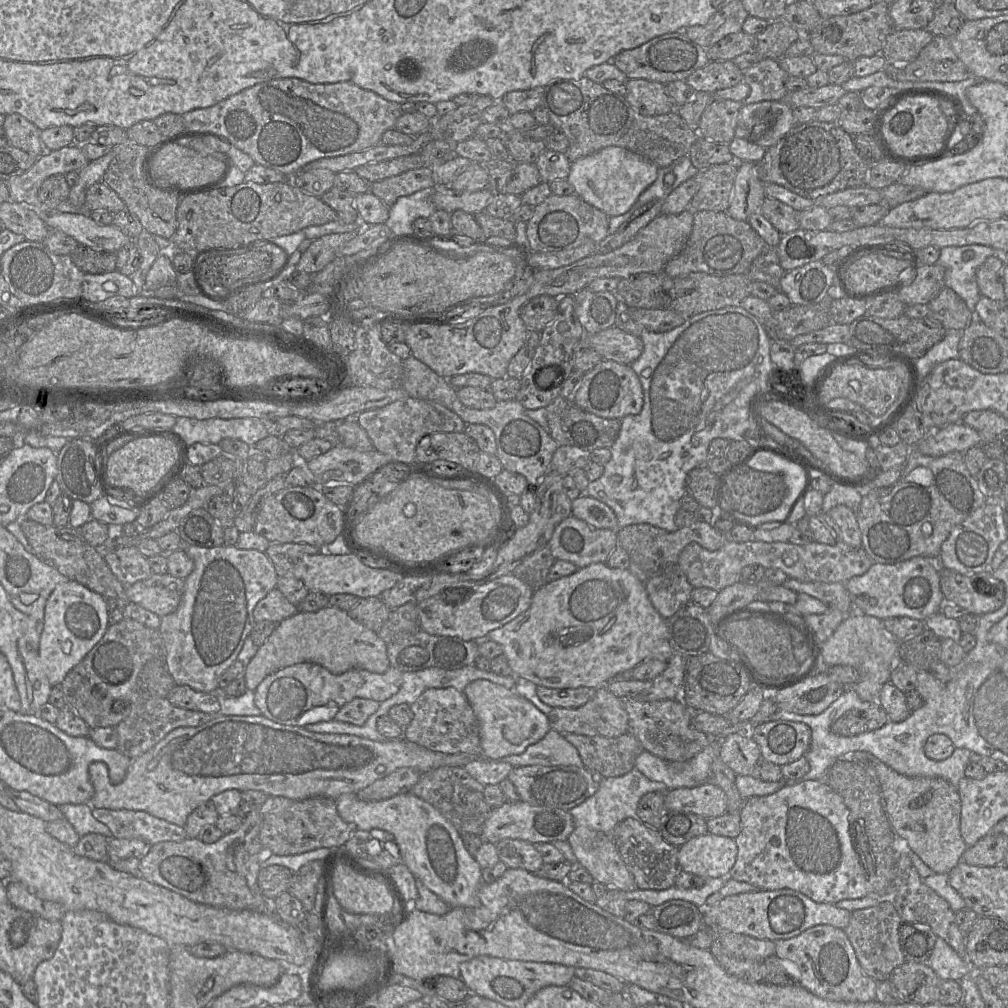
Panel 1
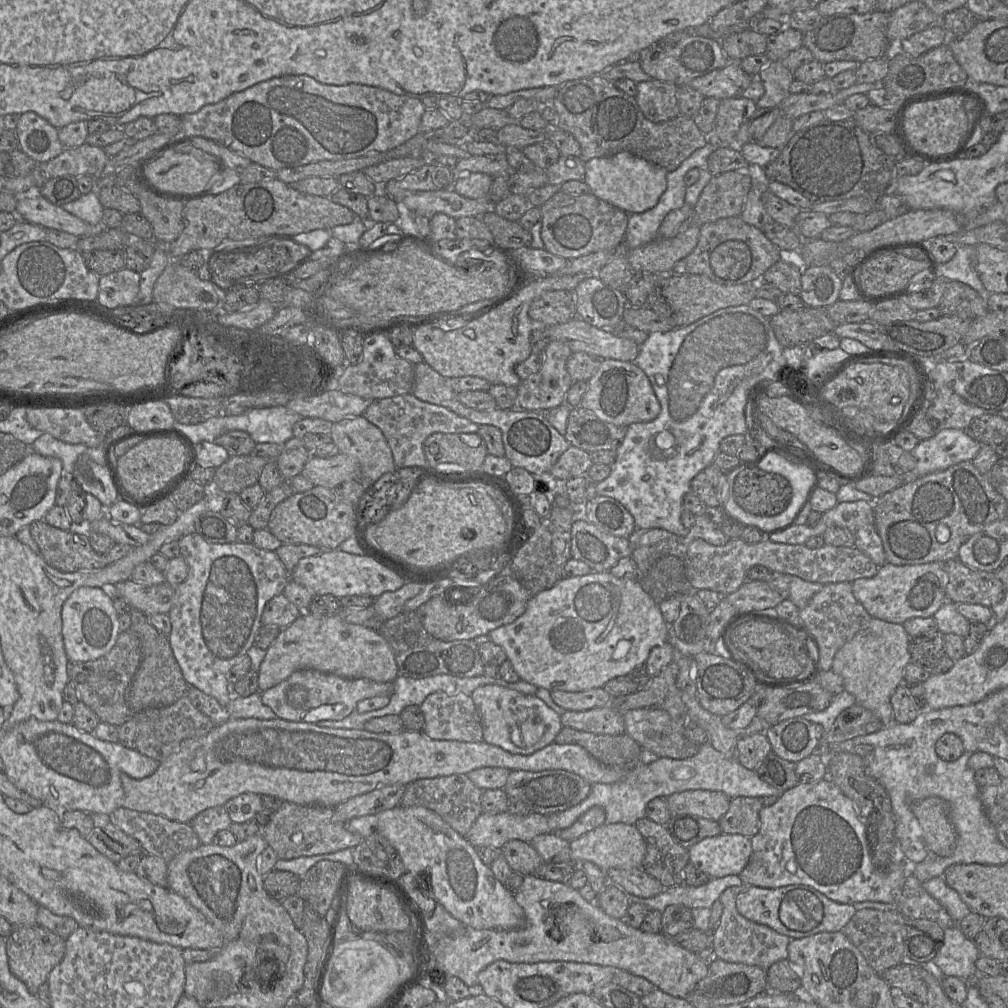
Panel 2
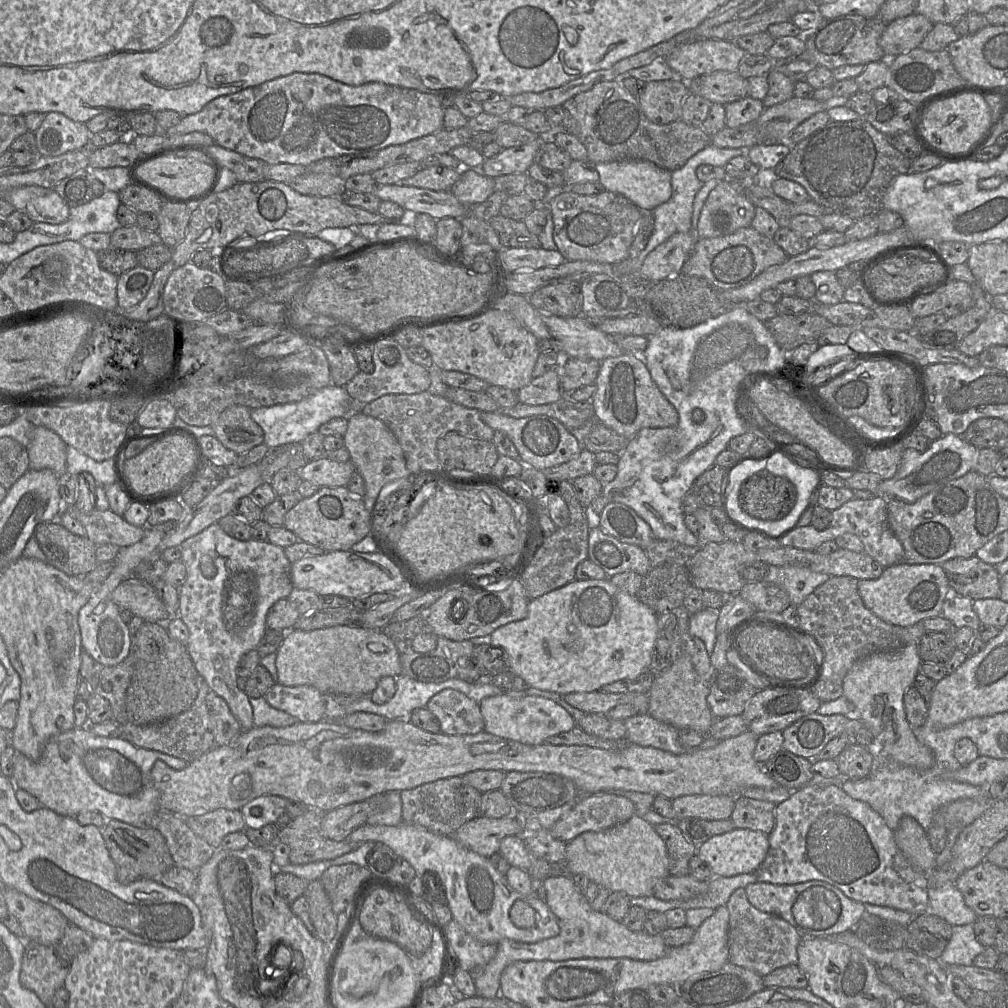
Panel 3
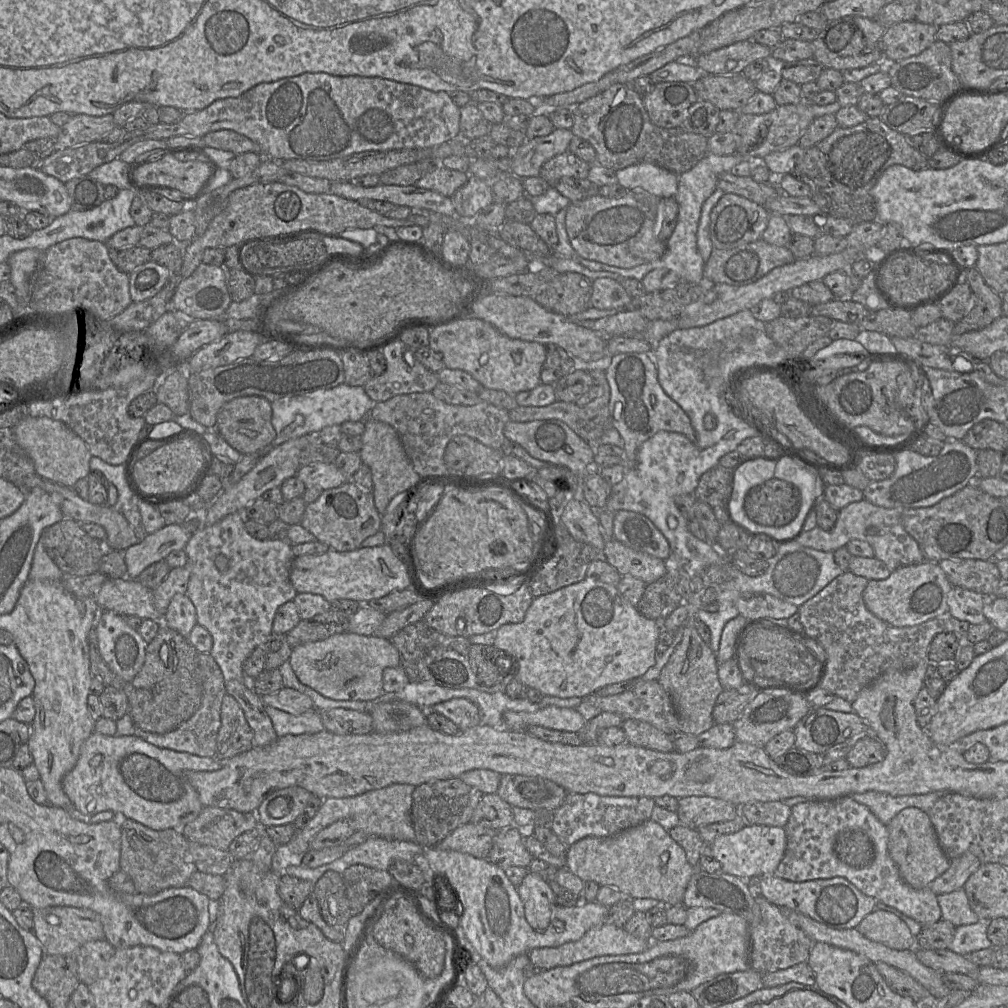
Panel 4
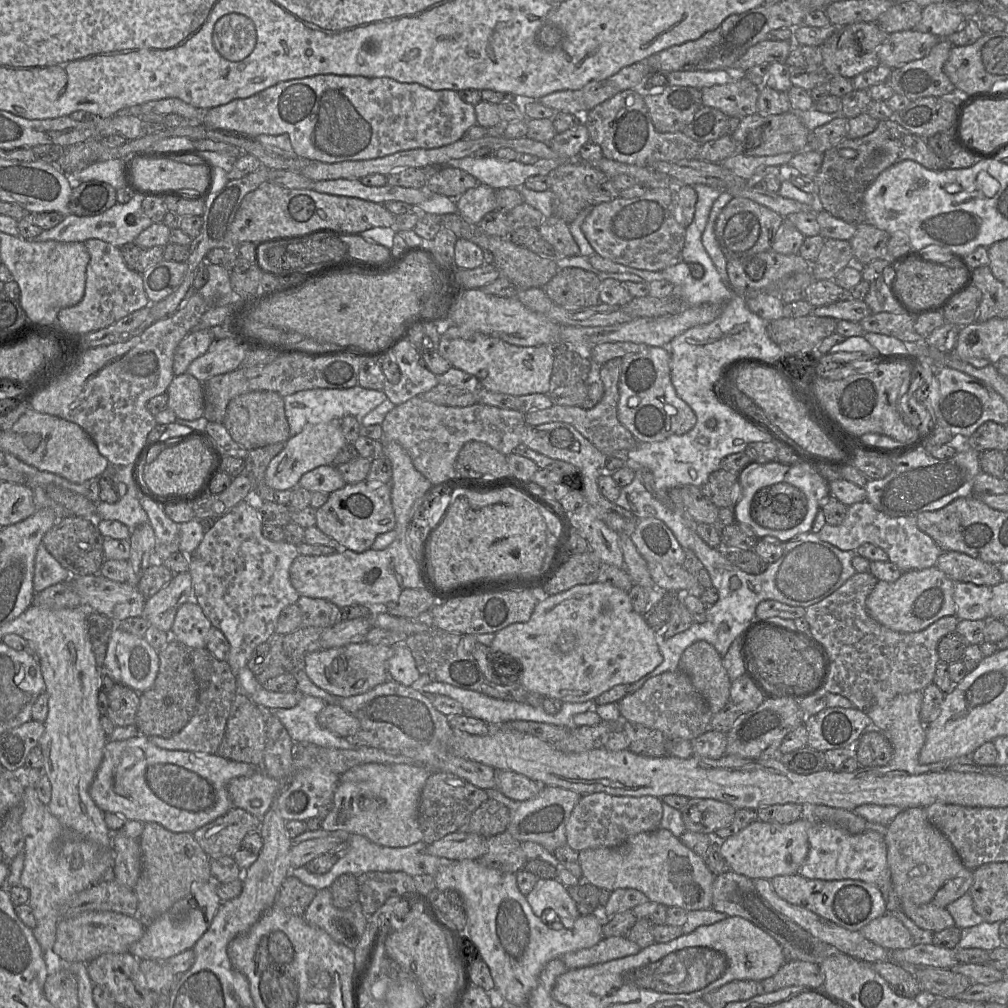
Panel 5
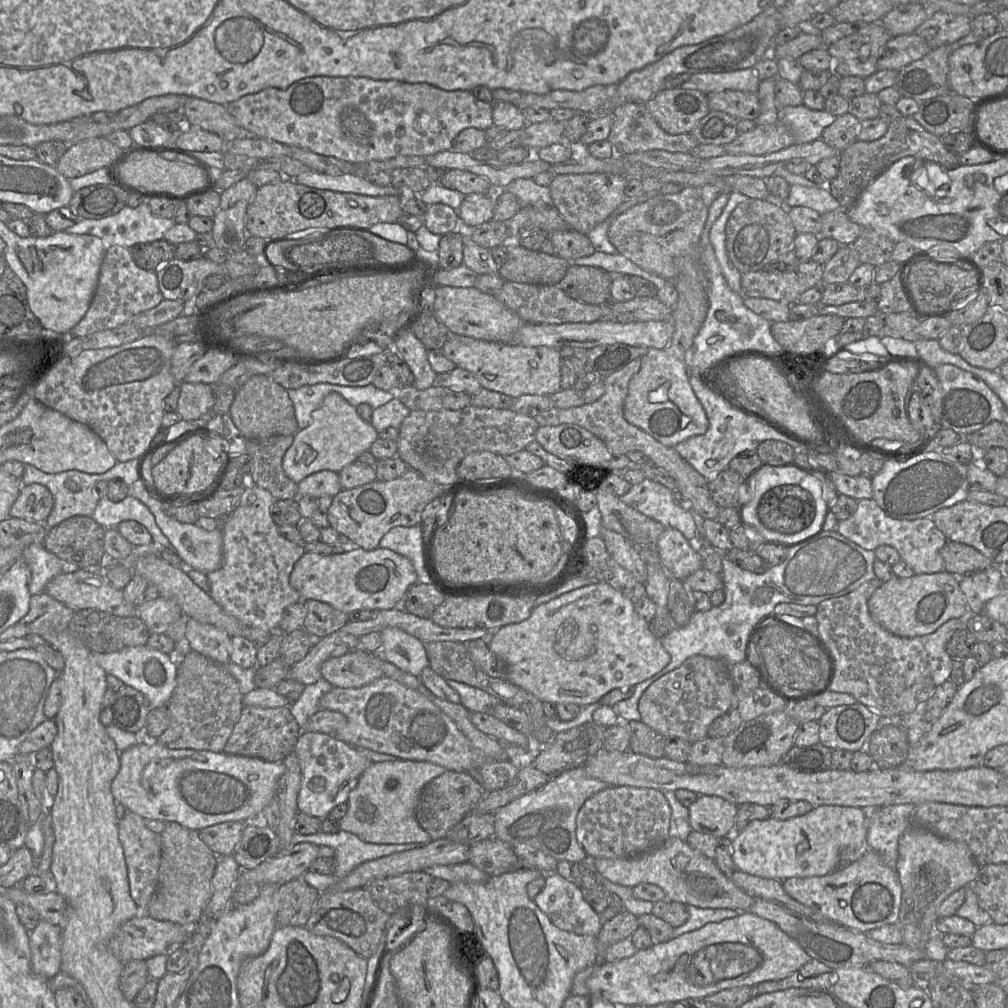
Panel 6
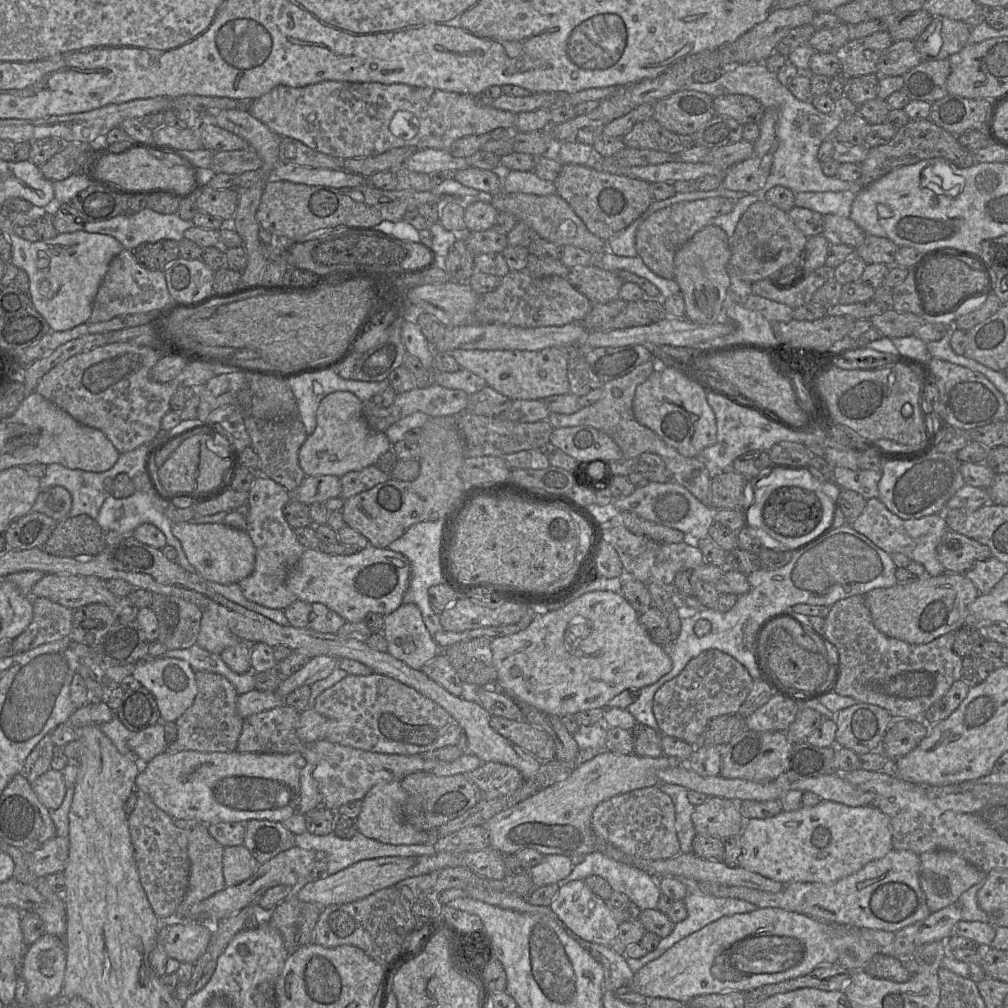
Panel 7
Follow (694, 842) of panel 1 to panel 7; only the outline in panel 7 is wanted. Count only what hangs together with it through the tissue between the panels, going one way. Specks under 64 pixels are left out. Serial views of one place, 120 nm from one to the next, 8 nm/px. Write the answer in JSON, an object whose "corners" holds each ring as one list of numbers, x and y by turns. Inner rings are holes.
{"corners":[[826,800,796,811,781,811,770,818,745,820,740,845,739,866,784,885,792,882,833,883,857,872,867,863,883,858,893,849,890,820,879,809,850,807]]}

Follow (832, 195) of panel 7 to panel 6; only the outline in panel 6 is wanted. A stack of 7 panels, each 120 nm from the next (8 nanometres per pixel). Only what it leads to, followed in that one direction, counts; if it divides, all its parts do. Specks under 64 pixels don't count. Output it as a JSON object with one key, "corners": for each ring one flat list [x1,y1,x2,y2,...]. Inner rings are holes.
{"corners":[[790,185,788,198,784,201,786,208,807,207,820,215,841,208,839,202,831,195,827,187,806,187]]}

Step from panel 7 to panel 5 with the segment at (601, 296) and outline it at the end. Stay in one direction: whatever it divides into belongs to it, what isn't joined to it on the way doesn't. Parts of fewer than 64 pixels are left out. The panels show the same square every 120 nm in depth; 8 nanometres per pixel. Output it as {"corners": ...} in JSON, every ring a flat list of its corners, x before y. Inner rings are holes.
{"corners":[[570,267,559,269,543,289,555,304,566,309,578,309,601,303,601,282,593,272]]}

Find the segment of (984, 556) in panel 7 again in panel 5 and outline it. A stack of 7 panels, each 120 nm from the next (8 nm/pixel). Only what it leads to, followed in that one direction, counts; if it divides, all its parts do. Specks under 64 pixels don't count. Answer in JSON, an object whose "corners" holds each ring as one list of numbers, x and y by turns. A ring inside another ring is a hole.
{"corners":[[942,551,936,563,938,569,954,583,966,582,988,587,1002,582,998,565,954,551]]}

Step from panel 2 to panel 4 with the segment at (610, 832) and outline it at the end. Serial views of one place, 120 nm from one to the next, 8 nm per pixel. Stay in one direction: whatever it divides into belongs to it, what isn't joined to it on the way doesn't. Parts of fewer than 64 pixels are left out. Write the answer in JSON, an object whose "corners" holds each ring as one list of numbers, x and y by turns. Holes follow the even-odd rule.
{"corners":[[652,819,611,836,587,836,578,840,567,849,566,868,584,882,593,881,600,886,616,888,631,899,656,899,663,906,682,904,687,885,695,872,684,849,671,838,667,830]]}

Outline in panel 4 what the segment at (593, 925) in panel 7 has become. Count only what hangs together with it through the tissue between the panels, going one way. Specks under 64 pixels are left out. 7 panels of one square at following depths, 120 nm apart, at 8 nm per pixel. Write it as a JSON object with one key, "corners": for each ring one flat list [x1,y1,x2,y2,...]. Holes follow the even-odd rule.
{"corners":[[528,872,517,886,522,900,525,918,535,930,545,930,549,923,552,908,556,905,555,895,549,884,537,874]]}

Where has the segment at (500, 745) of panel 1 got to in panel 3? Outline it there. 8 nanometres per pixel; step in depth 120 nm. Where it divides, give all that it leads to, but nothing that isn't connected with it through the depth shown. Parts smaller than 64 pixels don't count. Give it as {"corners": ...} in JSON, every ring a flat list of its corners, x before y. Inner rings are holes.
{"corners":[[503,693,484,698,479,706,485,721,484,731,528,745,545,743,547,738,577,726,576,720,565,708,542,696,513,697]]}

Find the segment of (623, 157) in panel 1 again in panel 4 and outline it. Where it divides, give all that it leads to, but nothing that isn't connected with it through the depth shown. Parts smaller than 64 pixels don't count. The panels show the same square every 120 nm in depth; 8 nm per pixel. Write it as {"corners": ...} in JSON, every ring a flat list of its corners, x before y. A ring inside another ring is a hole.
{"corners":[[650,163,635,164,616,171,618,184,632,190,641,188,660,197,674,197,678,189,678,175]]}

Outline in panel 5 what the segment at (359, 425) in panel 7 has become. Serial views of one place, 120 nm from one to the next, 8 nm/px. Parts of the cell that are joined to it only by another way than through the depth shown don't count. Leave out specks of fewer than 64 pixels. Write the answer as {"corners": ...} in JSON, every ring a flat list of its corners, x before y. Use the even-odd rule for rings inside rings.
{"corners":[[341,420,326,423,307,424,304,429,285,442,284,449,269,463,266,484,275,490,292,490,298,486,303,474,319,466,332,465,339,451,347,444,341,429]]}

